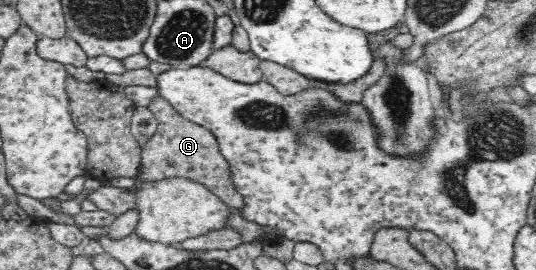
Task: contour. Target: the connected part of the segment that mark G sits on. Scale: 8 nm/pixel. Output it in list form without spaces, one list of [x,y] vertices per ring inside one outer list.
[[[157,93],[147,108],[158,120],[154,137],[141,148],[140,182],[154,184],[171,178],[183,178],[200,184],[216,195],[224,204],[240,209],[244,202],[230,182],[228,162],[219,150],[213,133],[206,127],[181,116],[172,104]]]

